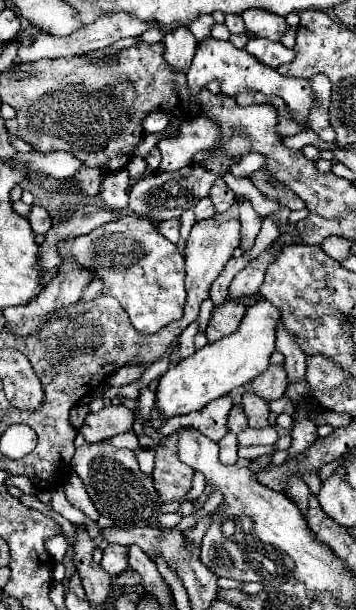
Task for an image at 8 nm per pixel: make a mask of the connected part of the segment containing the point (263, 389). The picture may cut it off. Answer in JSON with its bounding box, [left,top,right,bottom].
[249,365,287,403]

